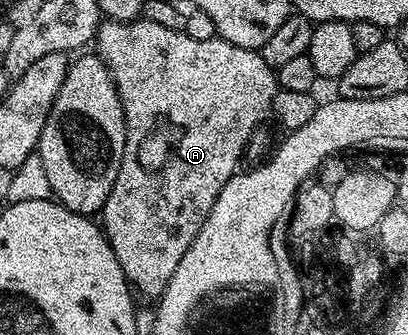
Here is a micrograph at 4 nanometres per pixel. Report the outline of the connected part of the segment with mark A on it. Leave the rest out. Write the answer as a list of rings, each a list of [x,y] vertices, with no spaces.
[[[147,18],[100,22],[93,47],[113,77],[127,130],[121,169],[103,206],[101,226],[128,284],[151,299],[147,301],[155,301],[167,288],[173,269],[177,269],[189,245],[193,245],[217,193],[236,174],[235,166],[255,126],[269,119],[277,75],[258,50],[250,51],[218,37],[193,41],[186,31],[174,31]]]

